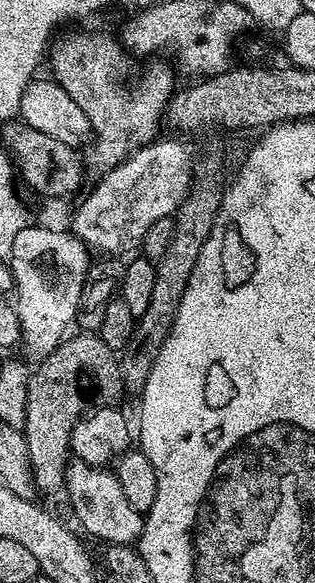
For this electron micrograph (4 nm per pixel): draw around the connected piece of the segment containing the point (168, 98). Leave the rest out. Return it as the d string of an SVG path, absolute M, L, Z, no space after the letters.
M71 32L57 40L49 48L49 64L51 60L55 71L53 79L91 121L95 152L103 166L114 165L132 149L152 143L160 135L159 119L168 115L177 88L170 66L163 60L155 60L140 72L131 73L131 64L123 57L124 45L114 35Z

